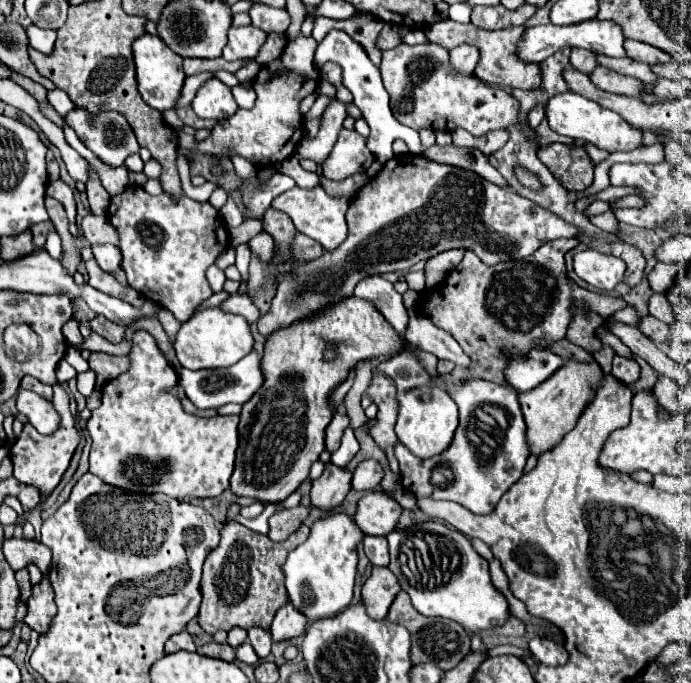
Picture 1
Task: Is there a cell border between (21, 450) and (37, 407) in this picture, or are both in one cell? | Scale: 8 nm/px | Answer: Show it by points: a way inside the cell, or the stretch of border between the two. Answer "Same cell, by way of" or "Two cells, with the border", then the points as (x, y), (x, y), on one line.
Two cells, with the border (28, 423), (33, 425), (42, 435), (51, 435), (54, 431), (57, 431), (61, 419), (51, 400)

